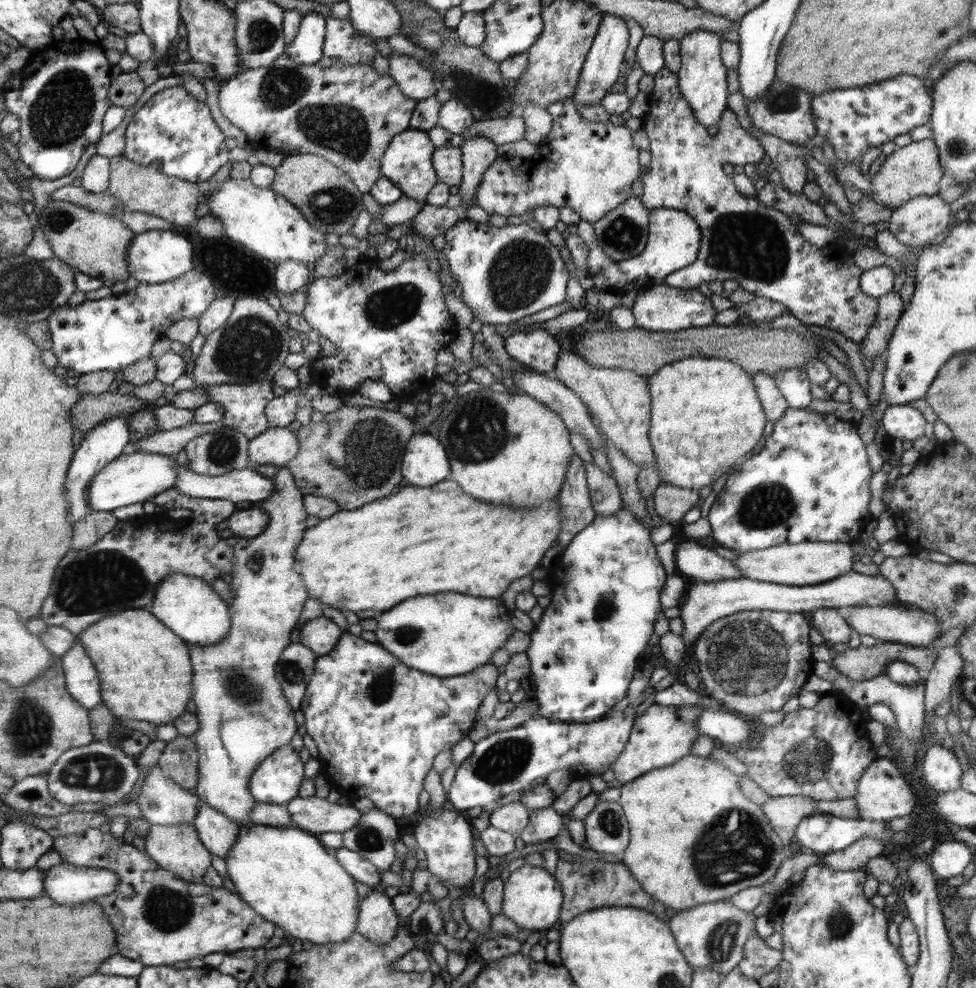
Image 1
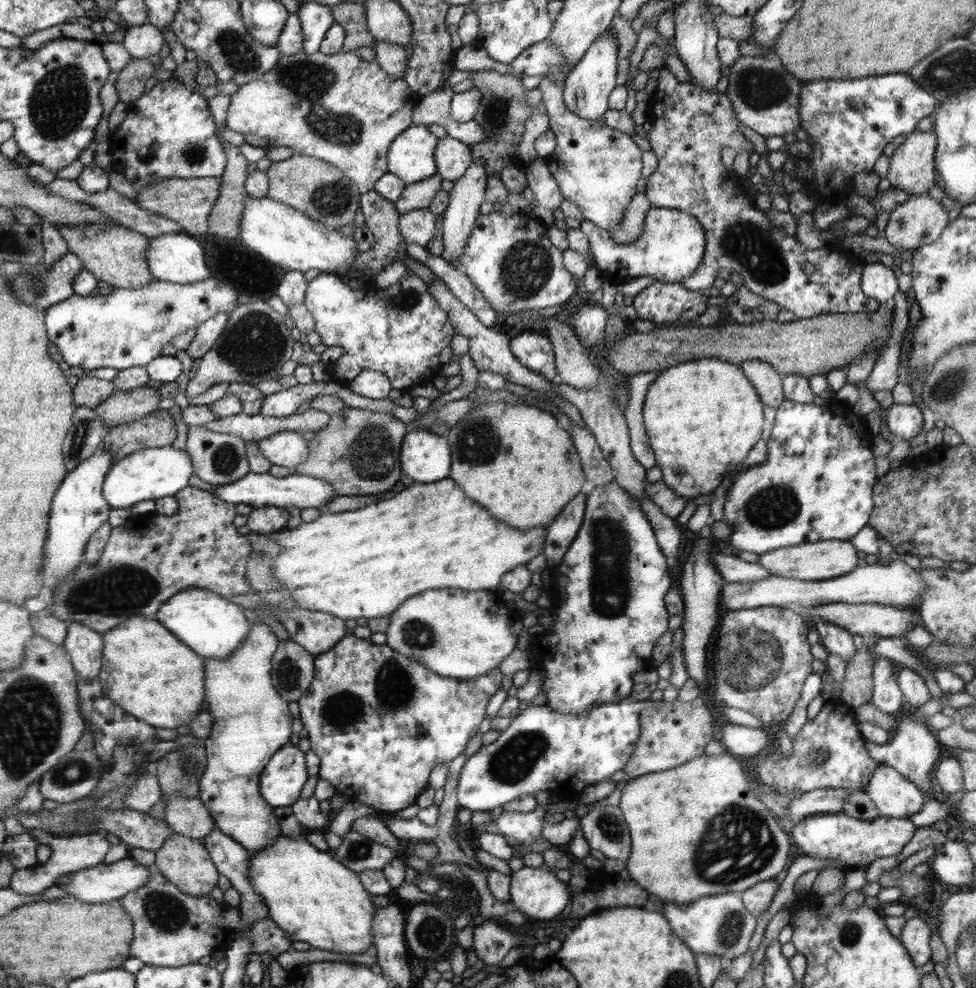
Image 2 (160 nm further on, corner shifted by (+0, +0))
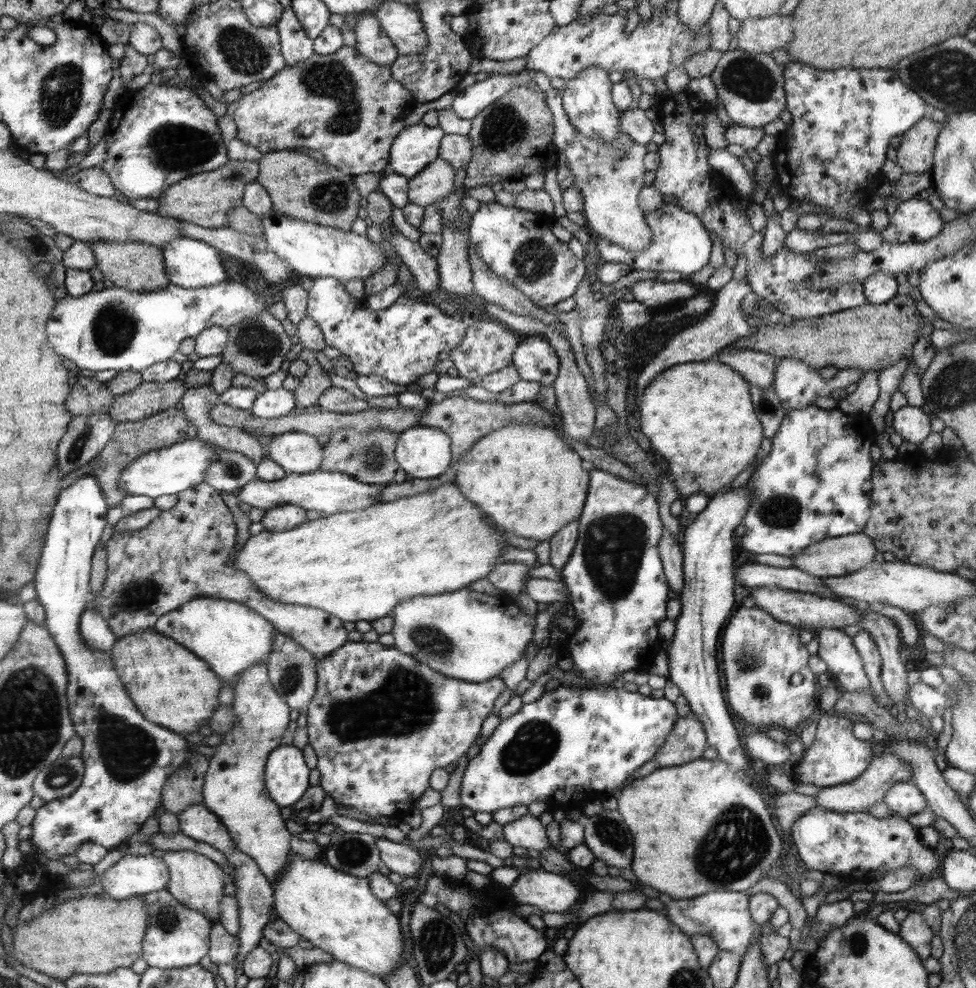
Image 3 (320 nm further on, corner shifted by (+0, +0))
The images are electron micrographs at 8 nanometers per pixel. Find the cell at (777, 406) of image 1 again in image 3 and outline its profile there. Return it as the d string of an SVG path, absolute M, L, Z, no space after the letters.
M722 349L716 360L738 372L749 384L771 387L776 374L777 356L757 350Z

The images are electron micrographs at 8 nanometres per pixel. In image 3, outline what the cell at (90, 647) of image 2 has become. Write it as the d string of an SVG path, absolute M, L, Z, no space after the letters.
M87 609L82 613L79 629L83 639L97 651L110 651L119 639L107 625L104 615L96 609Z

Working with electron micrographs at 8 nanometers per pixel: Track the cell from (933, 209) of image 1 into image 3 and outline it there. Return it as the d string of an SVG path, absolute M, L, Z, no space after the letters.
M912 199L901 202L893 214L890 224L882 231L883 242L926 242L942 232L944 221L927 199Z

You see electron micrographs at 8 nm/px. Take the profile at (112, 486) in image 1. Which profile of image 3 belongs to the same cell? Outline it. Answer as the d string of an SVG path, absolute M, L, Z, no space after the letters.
M186 439L172 446L158 448L139 456L124 470L119 485L127 495L158 498L164 494L179 494L206 478L207 468L217 460L215 450L200 439Z

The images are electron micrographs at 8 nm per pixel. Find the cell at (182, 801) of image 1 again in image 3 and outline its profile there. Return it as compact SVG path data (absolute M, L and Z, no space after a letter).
M193 804L178 814L178 818L182 834L206 842L222 853L236 849L235 840L228 832L227 825L207 805Z

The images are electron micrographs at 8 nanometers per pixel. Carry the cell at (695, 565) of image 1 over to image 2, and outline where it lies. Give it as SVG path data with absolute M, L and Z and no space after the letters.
M716 552L713 554L713 561L726 583L729 582L756 582L772 572L761 567L758 563L746 562L736 555L726 555Z

